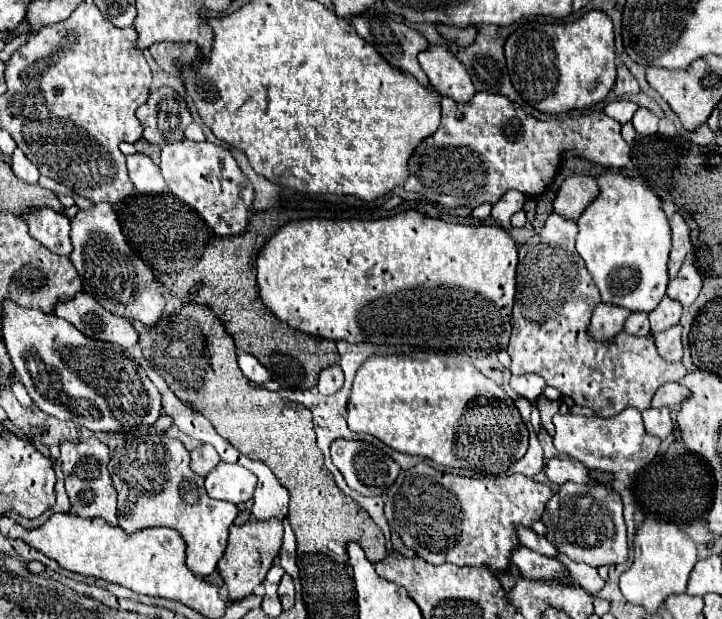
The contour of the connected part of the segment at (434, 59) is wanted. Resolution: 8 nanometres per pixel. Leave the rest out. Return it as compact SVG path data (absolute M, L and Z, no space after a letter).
M430 46L418 56L418 60L422 70L430 78L430 86L440 96L454 98L456 102L468 102L476 94L470 74L462 66L462 62L458 62L456 56L446 48Z

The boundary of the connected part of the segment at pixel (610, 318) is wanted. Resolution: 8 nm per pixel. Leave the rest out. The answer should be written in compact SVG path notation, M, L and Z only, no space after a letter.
M598 304L594 314L592 314L588 332L594 336L594 340L610 342L616 338L616 334L622 332L624 320L628 316L630 316L630 310L626 310L626 308L618 308L618 306L610 306L610 304Z

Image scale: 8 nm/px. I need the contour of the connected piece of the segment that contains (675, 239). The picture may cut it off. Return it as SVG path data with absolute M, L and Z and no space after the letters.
M676 214L670 218L670 230L672 230L672 250L670 250L670 262L668 262L668 276L674 278L684 258L692 250L692 242L690 242L690 228L686 226L682 216Z

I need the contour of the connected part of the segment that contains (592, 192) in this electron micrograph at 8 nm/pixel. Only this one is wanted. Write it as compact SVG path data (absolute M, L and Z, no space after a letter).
M574 174L566 178L560 186L558 196L554 200L554 212L562 216L566 214L566 218L578 218L596 196L598 182L594 182L594 176Z

